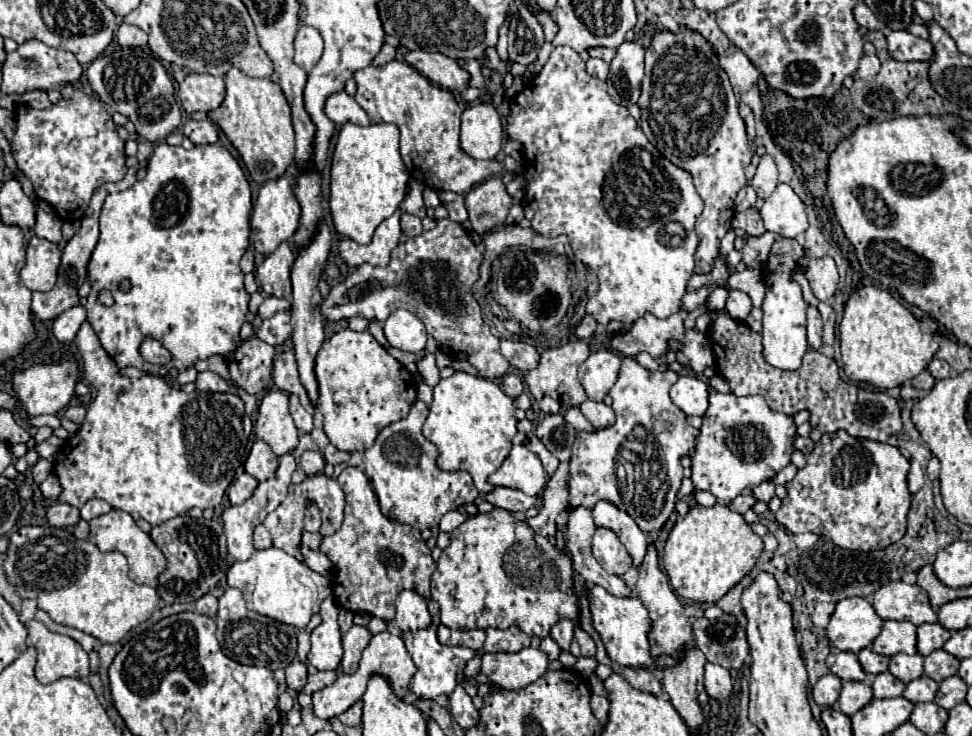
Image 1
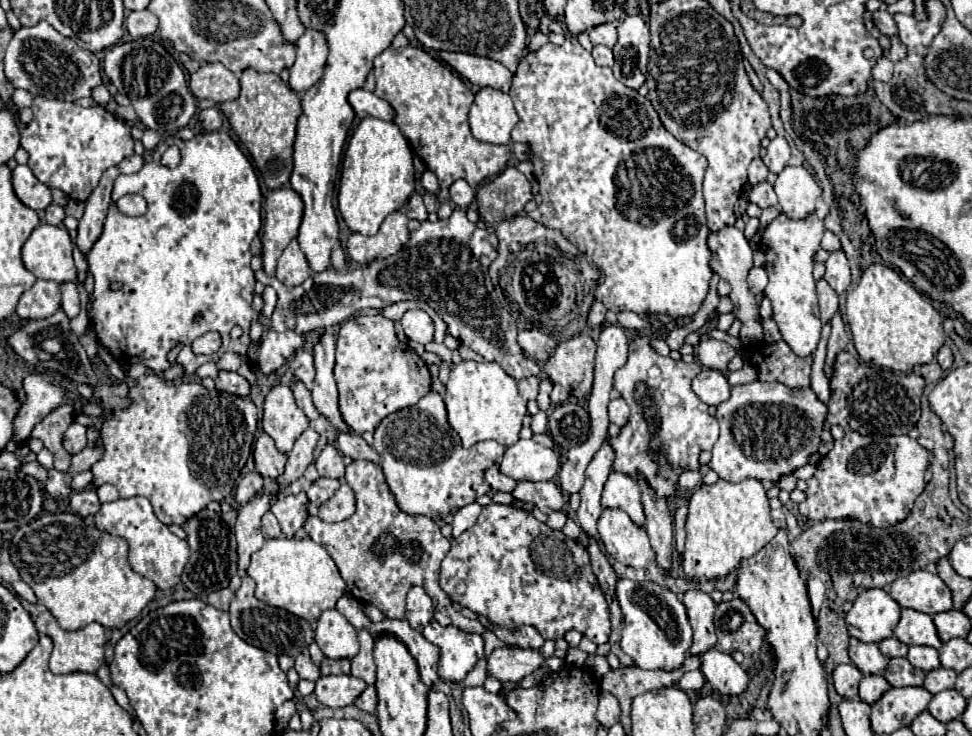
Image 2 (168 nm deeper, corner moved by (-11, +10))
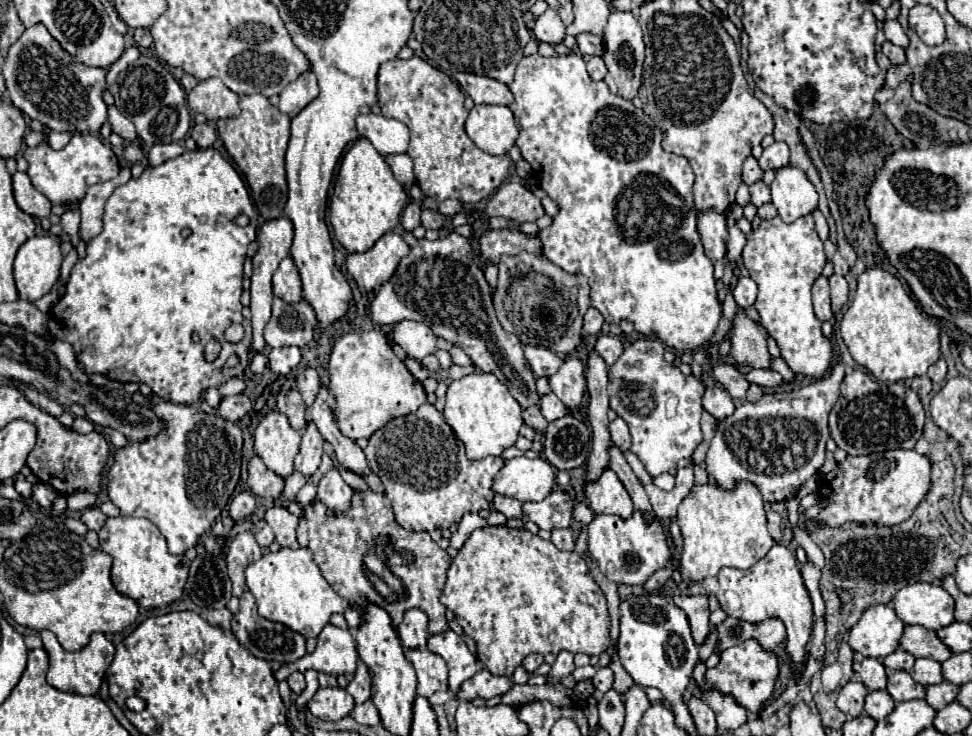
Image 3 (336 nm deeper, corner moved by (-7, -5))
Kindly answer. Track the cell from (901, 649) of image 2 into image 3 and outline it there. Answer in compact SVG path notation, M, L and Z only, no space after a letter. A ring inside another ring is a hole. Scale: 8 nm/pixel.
M897 648L893 654L883 658L883 664L887 668L893 668L893 670L907 670L909 672L915 664L915 658L909 652L905 652L903 648Z

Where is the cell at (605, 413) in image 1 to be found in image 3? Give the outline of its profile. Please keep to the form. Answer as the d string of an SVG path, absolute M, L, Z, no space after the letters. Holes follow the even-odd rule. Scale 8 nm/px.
M615 418L609 424L609 432L611 432L611 442L615 446L619 446L623 452L627 452L631 448L631 434L629 434L627 424L621 418Z

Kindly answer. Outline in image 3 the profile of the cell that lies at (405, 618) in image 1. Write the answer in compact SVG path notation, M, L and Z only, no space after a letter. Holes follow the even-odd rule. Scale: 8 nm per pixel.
M417 608L407 610L397 630L399 630L399 638L405 648L425 648L429 630L427 630L427 616L421 610Z

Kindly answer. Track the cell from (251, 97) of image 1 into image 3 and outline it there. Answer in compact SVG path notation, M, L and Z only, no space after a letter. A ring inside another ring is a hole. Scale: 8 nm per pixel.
M259 94L241 96L239 106L241 106L241 114L237 118L217 122L219 136L229 156L237 164L237 168L245 174L259 214L265 220L281 218L285 202L287 202L285 150L289 144L291 118L287 114L281 114L273 104L269 104L265 96L259 96Z

